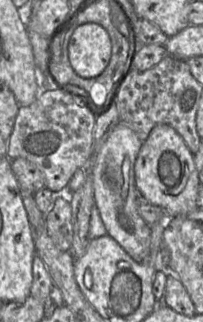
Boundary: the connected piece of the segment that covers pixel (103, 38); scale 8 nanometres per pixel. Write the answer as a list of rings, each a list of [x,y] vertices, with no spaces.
[[[86,23],[75,28],[68,41],[72,69],[82,78],[95,78],[108,66],[112,44],[107,31],[98,24]]]

